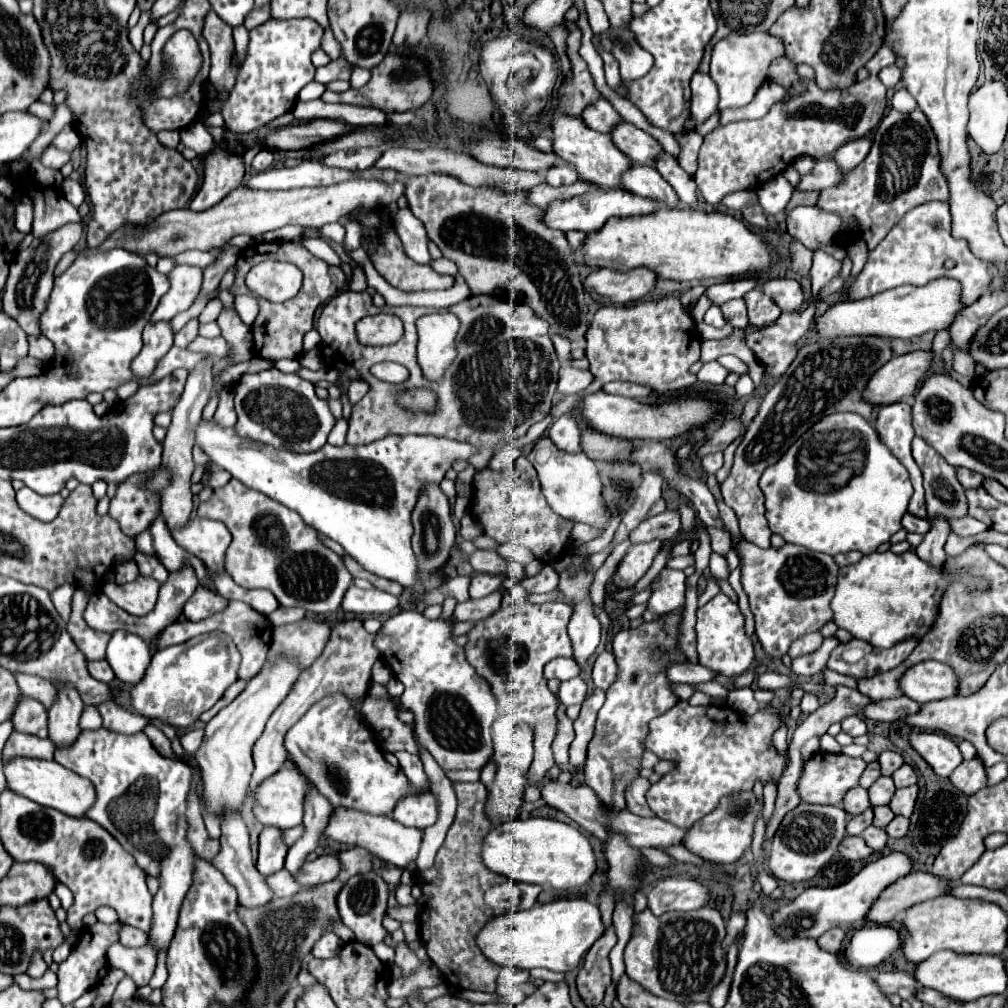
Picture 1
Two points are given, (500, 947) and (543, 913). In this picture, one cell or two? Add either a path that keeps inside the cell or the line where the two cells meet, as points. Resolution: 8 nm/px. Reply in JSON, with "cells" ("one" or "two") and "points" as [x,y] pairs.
{"cells":"one","points":[[499,946],[534,932]]}

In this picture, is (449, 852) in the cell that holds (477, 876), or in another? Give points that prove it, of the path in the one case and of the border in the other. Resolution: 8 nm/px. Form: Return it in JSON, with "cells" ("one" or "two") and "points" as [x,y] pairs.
{"cells":"one","points":[[474,879]]}

